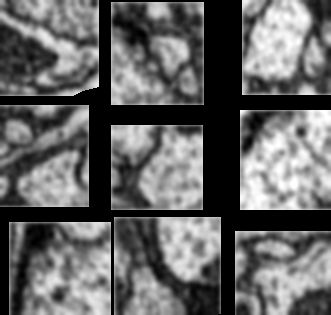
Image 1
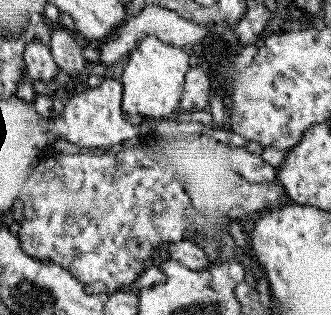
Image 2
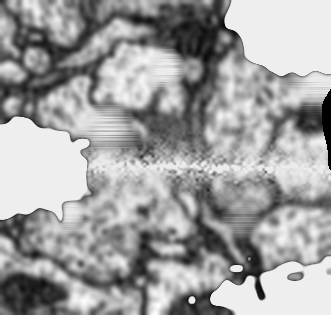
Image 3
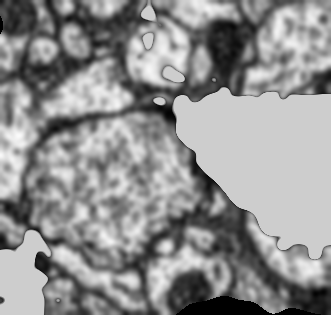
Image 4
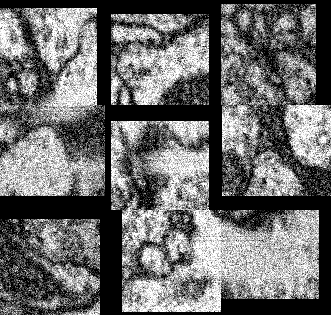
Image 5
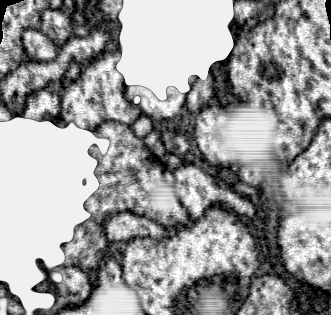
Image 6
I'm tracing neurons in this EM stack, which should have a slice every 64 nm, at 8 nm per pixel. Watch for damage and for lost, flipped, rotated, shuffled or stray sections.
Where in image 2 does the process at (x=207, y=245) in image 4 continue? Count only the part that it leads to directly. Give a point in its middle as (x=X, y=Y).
(x=191, y=256)

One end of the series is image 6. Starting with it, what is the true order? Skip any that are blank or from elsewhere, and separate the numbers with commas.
6, 5, 1, 3, 2, 4

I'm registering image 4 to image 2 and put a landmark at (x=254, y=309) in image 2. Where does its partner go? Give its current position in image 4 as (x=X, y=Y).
(x=252, y=277)

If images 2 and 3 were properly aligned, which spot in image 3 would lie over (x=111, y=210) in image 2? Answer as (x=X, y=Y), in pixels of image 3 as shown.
(x=109, y=218)

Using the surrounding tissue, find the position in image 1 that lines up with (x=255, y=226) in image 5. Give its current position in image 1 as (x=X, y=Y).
(x=274, y=117)

